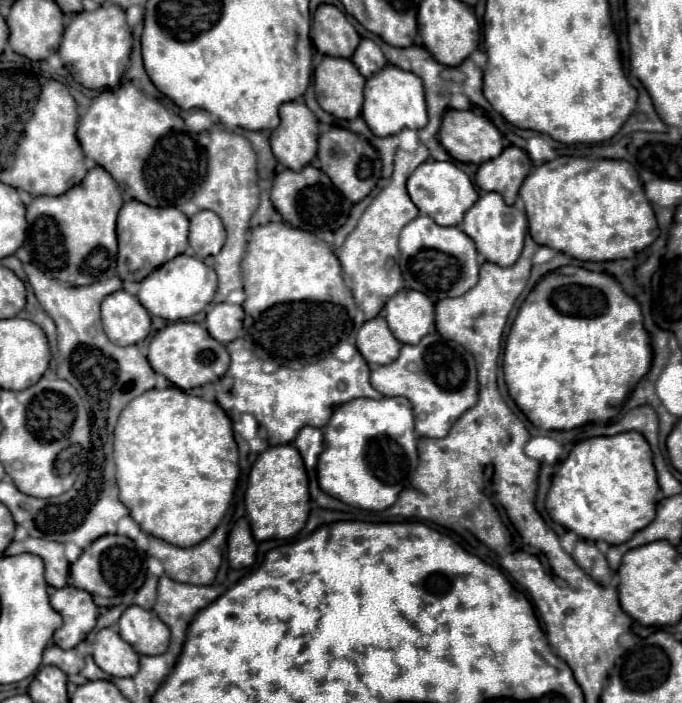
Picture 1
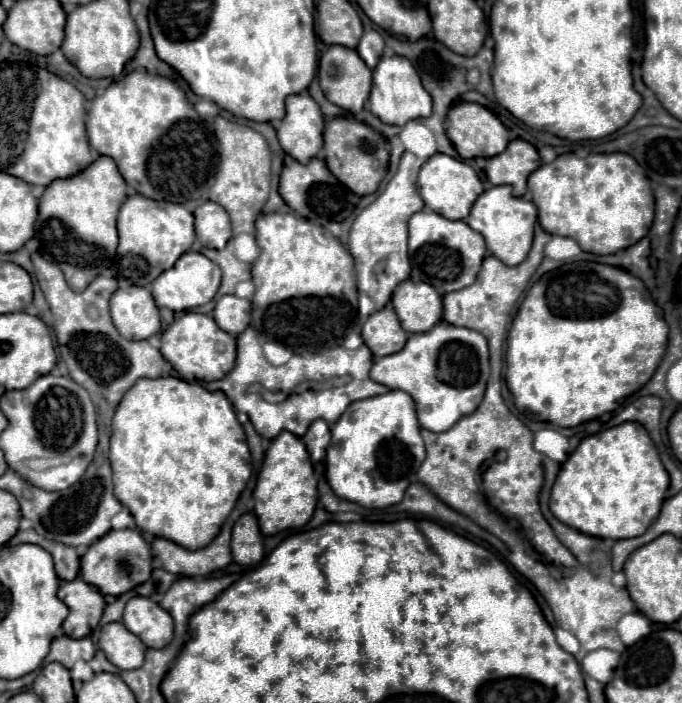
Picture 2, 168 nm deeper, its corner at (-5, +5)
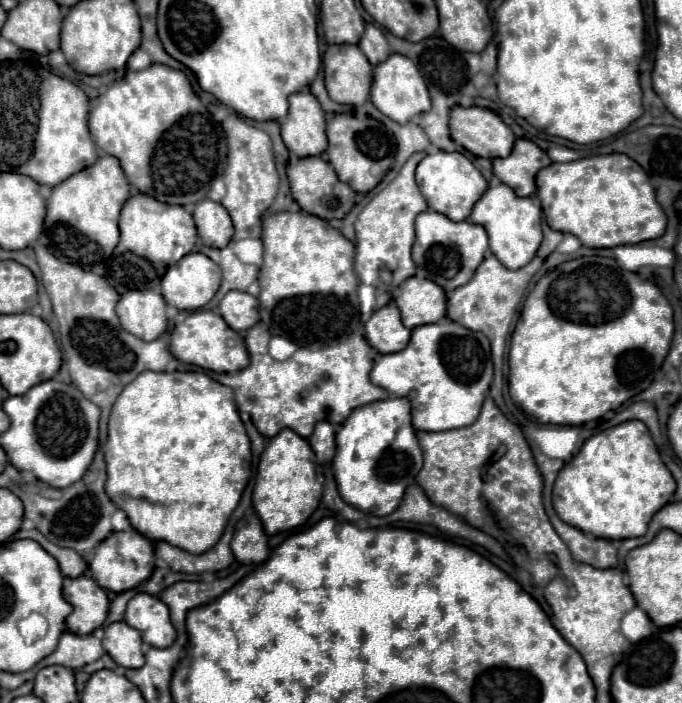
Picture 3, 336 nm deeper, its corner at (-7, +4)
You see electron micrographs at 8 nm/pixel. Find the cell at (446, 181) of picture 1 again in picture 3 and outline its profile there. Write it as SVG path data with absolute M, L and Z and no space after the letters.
M436 152L428 154L416 168L416 184L430 210L448 216L454 222L466 220L472 212L472 206L488 188L484 176L474 168L474 164L460 152Z

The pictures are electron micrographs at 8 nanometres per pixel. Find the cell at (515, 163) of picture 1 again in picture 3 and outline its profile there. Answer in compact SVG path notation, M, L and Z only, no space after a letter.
M526 138L516 140L510 156L492 160L494 176L506 186L510 186L518 196L534 194L534 176L548 164L552 164L548 154Z

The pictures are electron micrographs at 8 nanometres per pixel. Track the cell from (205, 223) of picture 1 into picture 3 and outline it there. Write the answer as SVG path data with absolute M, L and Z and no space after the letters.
M208 198L196 204L194 222L202 244L210 248L226 248L226 244L234 234L232 220L226 208L222 208L222 204L212 202Z

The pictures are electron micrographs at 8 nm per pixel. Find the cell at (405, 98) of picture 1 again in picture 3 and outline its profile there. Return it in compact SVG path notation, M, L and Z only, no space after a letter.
M390 54L388 60L378 64L374 68L374 82L372 82L372 92L370 92L372 104L388 118L392 118L398 124L406 124L412 116L424 114L430 110L430 96L428 88L414 66L414 62L402 54Z

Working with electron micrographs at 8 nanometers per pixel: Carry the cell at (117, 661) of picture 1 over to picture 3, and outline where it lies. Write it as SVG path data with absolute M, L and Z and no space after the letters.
M112 622L106 626L102 646L118 666L140 668L144 664L140 632L126 622Z

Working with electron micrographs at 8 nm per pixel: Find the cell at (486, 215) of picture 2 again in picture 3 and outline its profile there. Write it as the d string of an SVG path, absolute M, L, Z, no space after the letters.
M494 184L482 194L478 204L474 204L474 208L472 208L470 222L484 226L484 230L488 232L488 238L490 238L492 254L498 256L498 260L510 270L518 270L518 268L526 266L534 258L534 252L538 250L538 246L542 242L542 228L540 228L542 210L540 210L540 206L532 198L516 196L512 188L506 188L506 184Z

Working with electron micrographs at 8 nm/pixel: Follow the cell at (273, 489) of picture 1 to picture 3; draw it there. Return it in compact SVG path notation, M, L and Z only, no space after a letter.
M286 428L270 440L260 456L256 486L252 494L254 508L264 524L264 530L272 536L276 532L286 532L302 526L312 512L318 508L322 498L322 486L316 480L314 452L306 438L298 436L294 430Z

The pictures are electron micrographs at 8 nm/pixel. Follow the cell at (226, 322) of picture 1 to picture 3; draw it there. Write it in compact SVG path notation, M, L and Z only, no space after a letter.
M232 290L222 298L218 312L232 330L244 332L258 322L258 300L246 292Z

